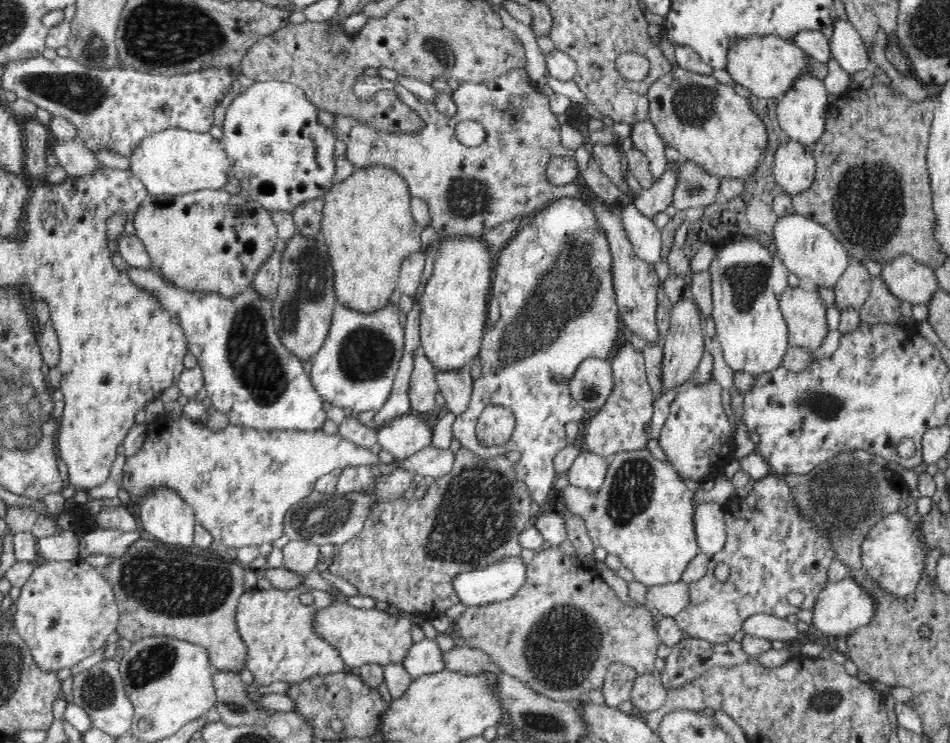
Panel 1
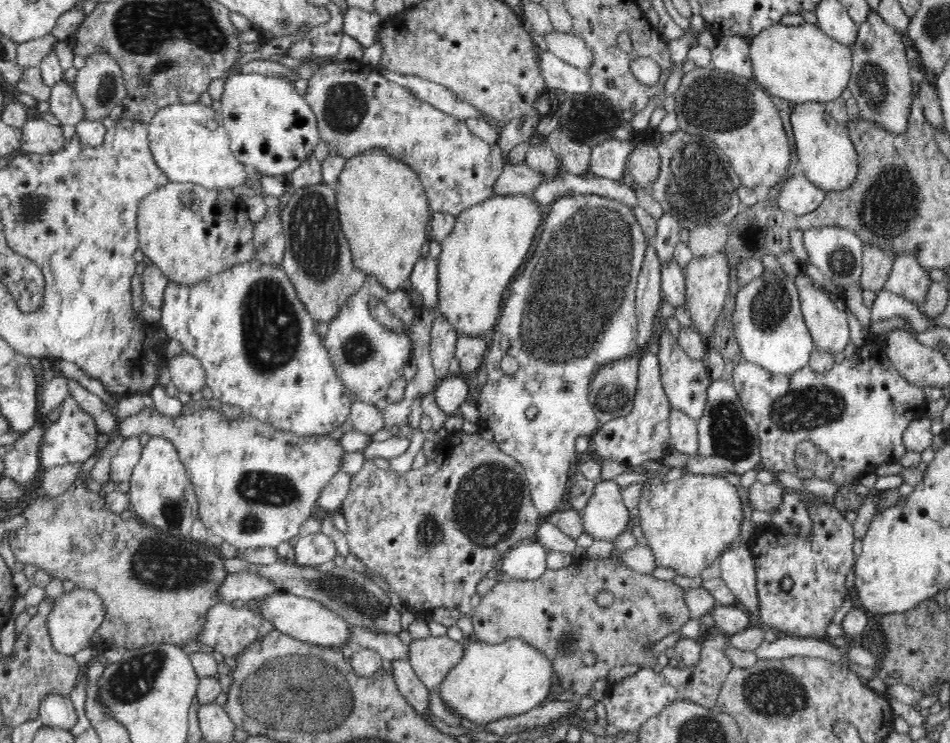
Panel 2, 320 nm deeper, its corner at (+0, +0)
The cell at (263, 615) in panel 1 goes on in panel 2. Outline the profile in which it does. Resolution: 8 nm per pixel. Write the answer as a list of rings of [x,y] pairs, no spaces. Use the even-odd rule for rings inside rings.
[[[222,602],[221,605],[214,606],[209,610],[206,618],[206,626],[202,634],[197,636],[197,644],[211,646],[213,650],[221,652],[223,656],[236,658],[244,653],[250,645],[261,640],[262,637],[273,633],[276,628],[268,619],[262,619],[261,614],[256,614],[254,610],[248,608],[232,608],[230,603]]]

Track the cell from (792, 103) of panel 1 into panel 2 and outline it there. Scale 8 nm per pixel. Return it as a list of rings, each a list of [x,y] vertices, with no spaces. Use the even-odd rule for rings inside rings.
[[[806,102],[796,104],[790,123],[796,139],[796,152],[799,158],[799,171],[825,192],[846,190],[858,174],[858,155],[851,142],[847,127],[824,109],[822,103]]]

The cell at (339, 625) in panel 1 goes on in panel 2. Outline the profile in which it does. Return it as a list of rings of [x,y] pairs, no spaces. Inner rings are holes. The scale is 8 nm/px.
[[[275,592],[254,600],[258,603],[258,610],[262,611],[262,619],[270,620],[274,627],[283,634],[291,636],[308,644],[320,645],[337,650],[342,644],[349,644],[350,626],[342,617],[324,607],[321,602],[305,597]]]

